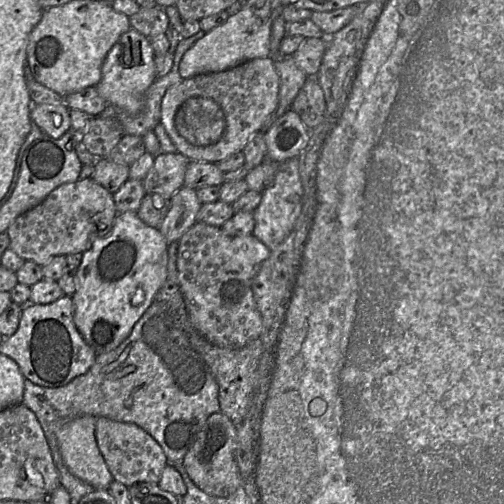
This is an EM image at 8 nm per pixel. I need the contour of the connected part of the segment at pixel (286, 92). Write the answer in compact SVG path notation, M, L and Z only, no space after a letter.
M292 56L274 60L280 78L279 103L274 114L283 115L291 105L307 80L307 75L295 64Z

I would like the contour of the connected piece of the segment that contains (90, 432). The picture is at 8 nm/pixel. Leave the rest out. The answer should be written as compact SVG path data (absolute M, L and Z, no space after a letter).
M91 415L71 419L58 433L58 444L69 471L95 489L109 489L114 478L98 448L96 420Z

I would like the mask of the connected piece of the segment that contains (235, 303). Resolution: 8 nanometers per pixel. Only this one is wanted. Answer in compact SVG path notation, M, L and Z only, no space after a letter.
M196 222L178 241L177 274L190 323L209 343L228 349L239 349L259 338L262 319L252 292L252 280L270 250L252 234L228 236L219 227Z

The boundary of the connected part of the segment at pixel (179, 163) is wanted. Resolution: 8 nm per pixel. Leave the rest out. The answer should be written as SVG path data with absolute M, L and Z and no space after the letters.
M179 152L156 156L153 166L142 180L146 194L156 193L170 199L184 186L189 161Z

